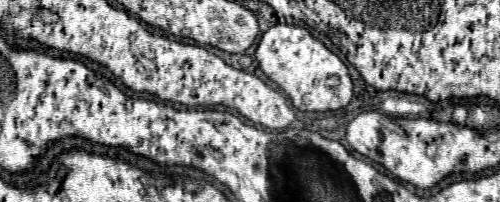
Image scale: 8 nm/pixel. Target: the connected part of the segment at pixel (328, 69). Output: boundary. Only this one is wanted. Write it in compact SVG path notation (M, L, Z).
M290 24L272 26L256 48L256 60L262 72L276 82L302 112L336 111L352 100L352 80L346 64L306 28Z

